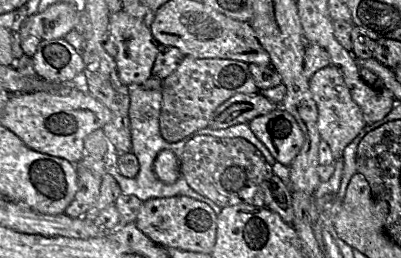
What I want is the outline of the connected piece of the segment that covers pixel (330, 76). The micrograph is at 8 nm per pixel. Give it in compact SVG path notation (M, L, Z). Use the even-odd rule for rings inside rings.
M328 65L309 78L309 88L318 111L319 134L330 147L334 162L342 158L343 151L362 131L366 123L360 107L353 100L344 82L341 71L335 65Z

